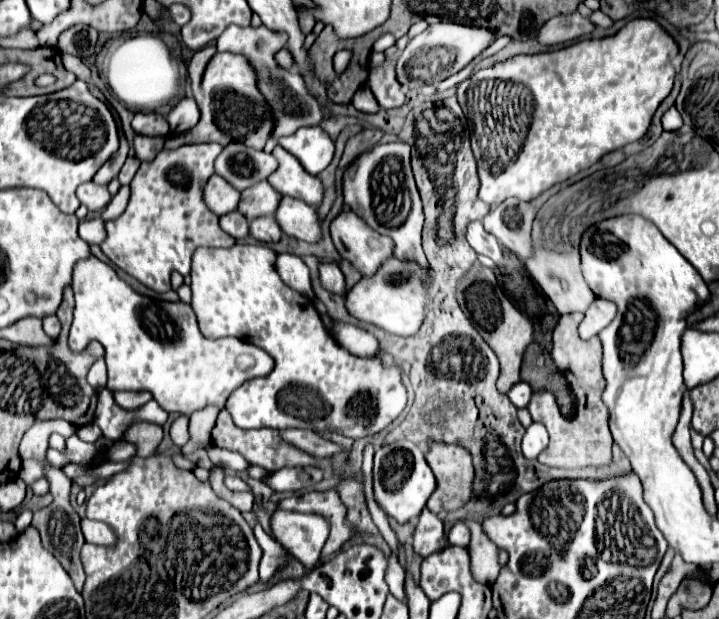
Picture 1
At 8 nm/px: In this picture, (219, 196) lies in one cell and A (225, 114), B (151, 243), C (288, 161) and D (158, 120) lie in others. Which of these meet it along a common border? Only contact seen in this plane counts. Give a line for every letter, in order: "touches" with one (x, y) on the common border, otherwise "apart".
A: apart
B: touches (205, 200)
C: apart
D: apart

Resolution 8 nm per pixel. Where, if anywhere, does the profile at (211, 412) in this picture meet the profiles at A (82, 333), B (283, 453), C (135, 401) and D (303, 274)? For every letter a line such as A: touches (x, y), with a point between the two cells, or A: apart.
A: touches (205, 406)
B: touches (214, 425)
C: apart
D: apart

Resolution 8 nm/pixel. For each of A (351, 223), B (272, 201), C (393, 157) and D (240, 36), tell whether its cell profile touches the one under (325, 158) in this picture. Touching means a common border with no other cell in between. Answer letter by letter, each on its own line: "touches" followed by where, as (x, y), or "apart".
A: apart
B: apart
C: apart
D: touches (297, 129)

